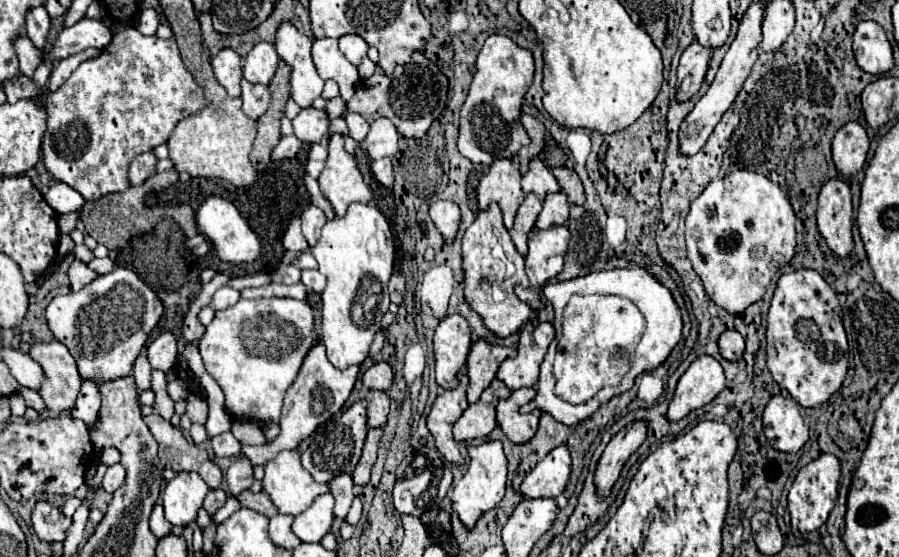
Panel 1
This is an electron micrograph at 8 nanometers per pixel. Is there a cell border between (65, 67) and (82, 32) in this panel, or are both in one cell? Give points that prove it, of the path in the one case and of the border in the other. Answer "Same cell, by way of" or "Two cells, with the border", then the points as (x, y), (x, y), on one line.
Two cells, with the border (55, 61), (66, 59), (67, 57), (70, 57), (75, 53), (80, 53), (85, 49), (95, 48), (101, 50)

